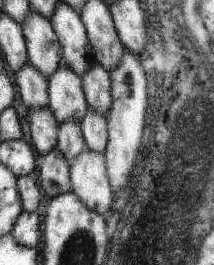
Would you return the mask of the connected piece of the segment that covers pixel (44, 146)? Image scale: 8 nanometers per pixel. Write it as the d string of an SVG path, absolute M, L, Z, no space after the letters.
M49 106L47 109L37 109L30 111L30 131L33 147L43 155L56 148L59 141L59 124L53 115L53 110Z

